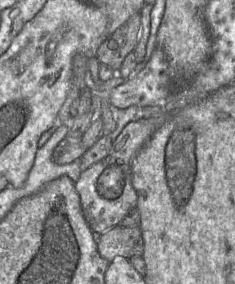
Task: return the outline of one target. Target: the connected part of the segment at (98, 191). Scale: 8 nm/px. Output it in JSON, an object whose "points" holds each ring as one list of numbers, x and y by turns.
{"points":[[164,113,129,122,112,142,108,155,88,168,83,168,75,182,75,189,80,197,84,217,95,234,102,234,120,225,125,215,136,207,137,192,132,185,132,161,167,117]]}

